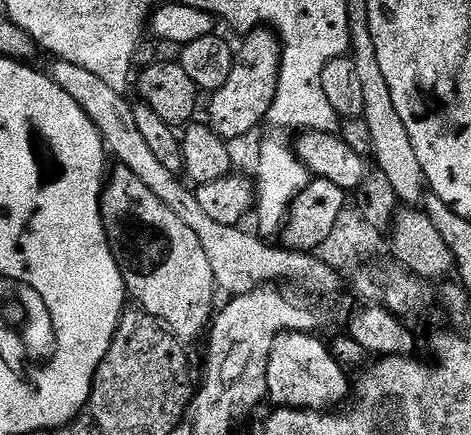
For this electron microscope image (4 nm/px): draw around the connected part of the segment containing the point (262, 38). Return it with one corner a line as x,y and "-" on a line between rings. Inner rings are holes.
265,27
245,33
241,40
242,45
237,45
234,54
234,65
232,74
228,74
228,82
209,97
209,126
217,136
227,142
235,142
241,136
248,135
261,120
263,123
269,117
278,89
279,41

